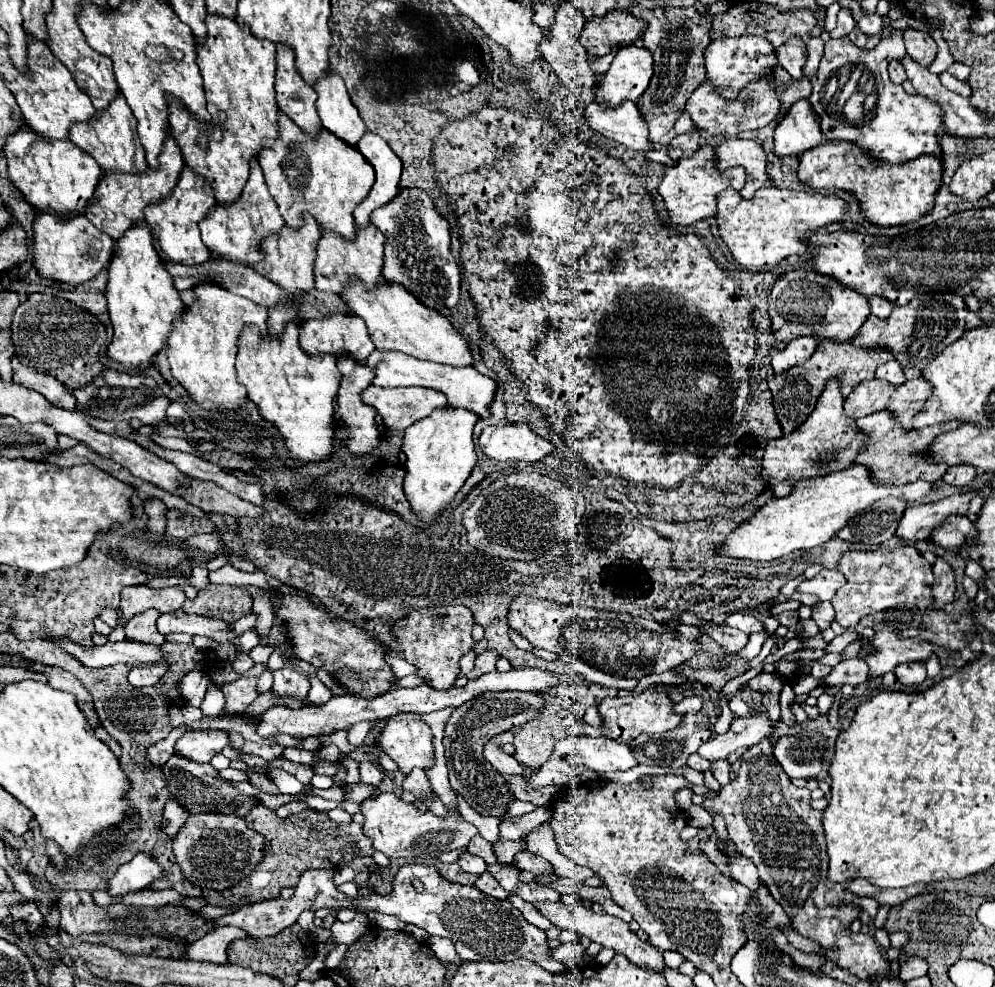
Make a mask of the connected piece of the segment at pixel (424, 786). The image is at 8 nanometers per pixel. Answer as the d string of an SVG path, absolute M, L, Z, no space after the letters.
M413 768L411 774L409 774L409 778L405 778L405 782L403 782L403 790L415 794L421 800L423 798L423 792L427 794L427 790L431 790L429 788L429 780L427 780L427 774L421 768Z

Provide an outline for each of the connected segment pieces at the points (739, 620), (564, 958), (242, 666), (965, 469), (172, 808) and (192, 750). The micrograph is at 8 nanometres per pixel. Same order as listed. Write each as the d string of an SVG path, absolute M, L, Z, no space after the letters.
M737 610L737 612L729 614L729 616L725 618L725 622L723 622L723 624L733 626L733 628L739 628L739 630L743 630L745 634L765 632L765 626L759 622L759 618L757 618L755 614L751 614L751 612L741 612L741 610Z
M571 942L571 944L561 944L559 948L553 950L553 958L559 962L571 962L571 964L585 964L585 948L581 942Z
M237 650L236 655L237 659L232 663L232 666L237 670L237 672L241 672L241 674L243 674L243 672L247 672L247 670L255 664L253 660L249 658L247 654L243 654L241 650Z
M955 464L955 466L949 466L945 476L943 476L943 482L951 484L951 486L967 486L977 474L977 468L971 466L971 464Z
M169 798L163 810L163 830L173 838L177 834L177 830L185 824L185 820L189 818L189 810L185 810L181 804L177 804L177 800Z
M191 730L177 740L175 752L179 756L185 756L197 762L209 762L227 744L229 740L225 730Z

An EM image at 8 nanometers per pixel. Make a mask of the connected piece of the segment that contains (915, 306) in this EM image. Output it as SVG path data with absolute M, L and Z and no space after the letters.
M949 292L921 294L905 306L893 306L889 318L869 316L861 326L859 334L851 342L861 348L885 346L895 352L895 358L899 360L901 368L923 370L927 364L933 362L933 356L937 356L937 352L943 352L953 340L963 336L967 314L969 308L963 296L949 294Z

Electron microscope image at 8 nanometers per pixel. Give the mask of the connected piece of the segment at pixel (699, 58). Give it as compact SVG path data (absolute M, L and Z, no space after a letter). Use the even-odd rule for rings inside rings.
M633 2L631 14L647 20L649 26L643 34L643 42L655 60L653 82L649 84L649 88L645 90L645 96L641 96L641 100L637 104L639 104L643 118L649 122L651 142L669 144L669 140L675 136L673 124L681 116L685 102L689 100L693 90L705 80L703 52L711 42L711 38L709 38L711 20L705 18L703 14L699 14L693 6L689 6L689 8L665 6L665 8L647 10L641 4ZM697 16L701 16L701 20L697 20Z

